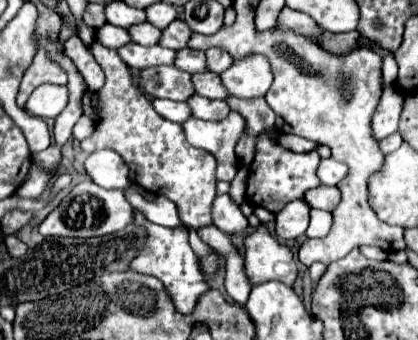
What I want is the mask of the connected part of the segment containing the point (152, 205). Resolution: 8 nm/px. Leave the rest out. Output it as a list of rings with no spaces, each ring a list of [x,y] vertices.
[[[129,190],[127,194],[127,200],[133,204],[133,208],[141,210],[141,214],[149,220],[149,222],[155,222],[159,226],[165,226],[169,228],[175,228],[175,226],[185,226],[177,214],[177,206],[175,202],[171,202],[169,198],[165,196],[155,196],[153,200],[145,200],[141,198],[135,190]]]

